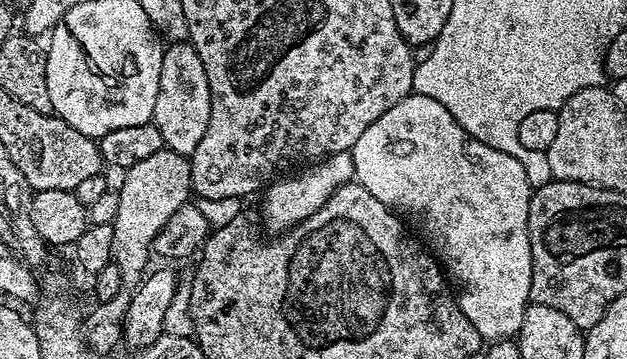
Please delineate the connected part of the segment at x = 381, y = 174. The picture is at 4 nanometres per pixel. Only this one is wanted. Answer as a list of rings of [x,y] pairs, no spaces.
[[[417,94],[405,96],[403,100],[396,102],[396,106],[392,106],[392,110],[384,110],[384,114],[380,114],[380,118],[376,118],[376,122],[372,122],[372,126],[368,126],[368,130],[364,130],[364,134],[360,134],[360,138],[356,138],[352,155],[354,158],[354,180],[362,184],[364,190],[368,190],[368,194],[372,194],[372,198],[380,198],[380,202],[384,202],[384,206],[388,206],[392,211],[397,212],[399,217],[409,221],[412,228],[412,223],[414,223],[413,231],[425,241],[434,259],[442,265],[445,275],[456,285],[456,299],[460,310],[472,322],[472,326],[476,326],[483,341],[493,342],[517,337],[520,326],[524,322],[526,305],[531,303],[530,287],[532,286],[532,246],[528,234],[528,210],[530,209],[532,183],[530,184],[530,176],[526,173],[527,165],[523,161],[512,158],[512,154],[508,154],[504,150],[496,150],[492,146],[472,138],[460,126],[460,122],[456,122],[456,118],[452,118],[452,114],[448,114],[448,110],[444,110],[444,106],[440,106],[440,102]]]

